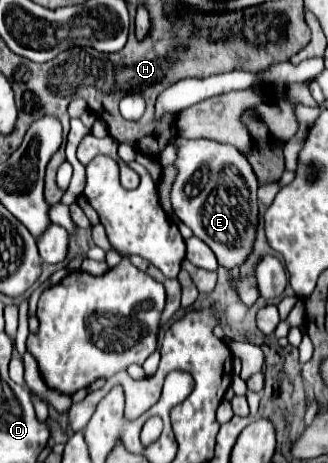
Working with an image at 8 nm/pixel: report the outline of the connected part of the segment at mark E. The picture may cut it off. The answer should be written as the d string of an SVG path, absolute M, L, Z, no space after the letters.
M177 137L179 143L179 155L177 155L177 179L173 183L171 191L171 203L173 211L179 221L183 221L195 237L205 241L209 249L215 253L219 265L227 271L239 269L247 257L253 253L253 243L257 235L259 225L259 209L255 209L257 201L257 177L253 173L253 167L249 165L247 157L243 157L235 147L211 141L211 139L183 139Z

